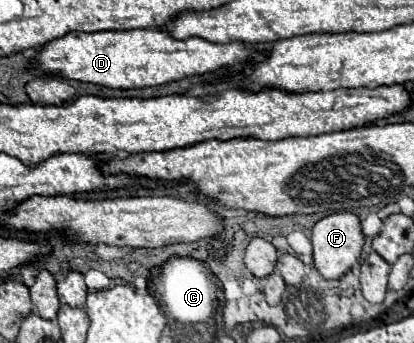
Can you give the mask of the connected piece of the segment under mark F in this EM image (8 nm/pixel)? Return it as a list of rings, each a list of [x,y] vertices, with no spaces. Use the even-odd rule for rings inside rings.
[[[337,212],[337,214],[329,214],[329,216],[321,218],[313,226],[313,238],[311,240],[313,240],[315,268],[321,272],[323,278],[335,280],[335,278],[345,274],[347,270],[351,270],[359,262],[365,236],[361,232],[361,224],[359,224],[359,218],[355,214],[351,214],[351,212]]]

